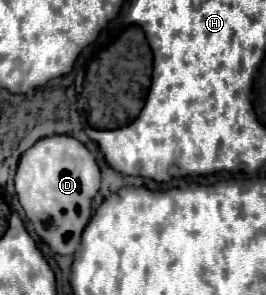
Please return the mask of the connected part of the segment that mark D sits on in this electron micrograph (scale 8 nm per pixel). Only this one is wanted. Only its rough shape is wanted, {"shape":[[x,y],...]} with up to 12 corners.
{"shape":[[70,136],[22,154],[16,194],[36,236],[76,252],[100,188]]}

